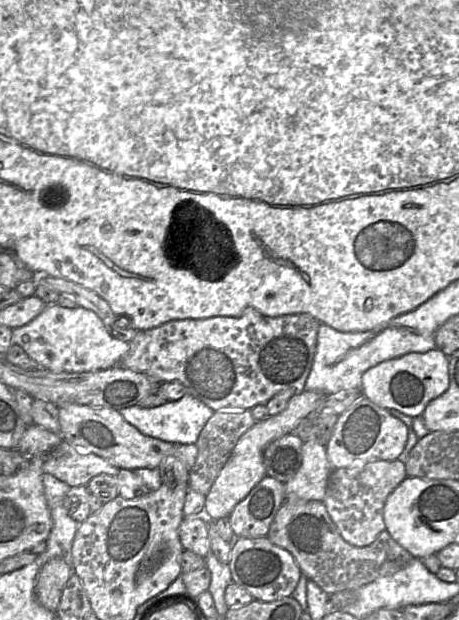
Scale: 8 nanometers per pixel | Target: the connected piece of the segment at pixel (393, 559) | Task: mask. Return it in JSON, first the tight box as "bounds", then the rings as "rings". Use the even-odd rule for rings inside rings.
{"bounds":[267,498,414,595],"rings":[[[287,498],[278,510],[267,537],[273,544],[289,551],[302,574],[329,595],[355,590],[378,578],[393,575],[414,559],[387,530],[381,532],[368,546],[349,544],[341,536],[323,501]]]}

